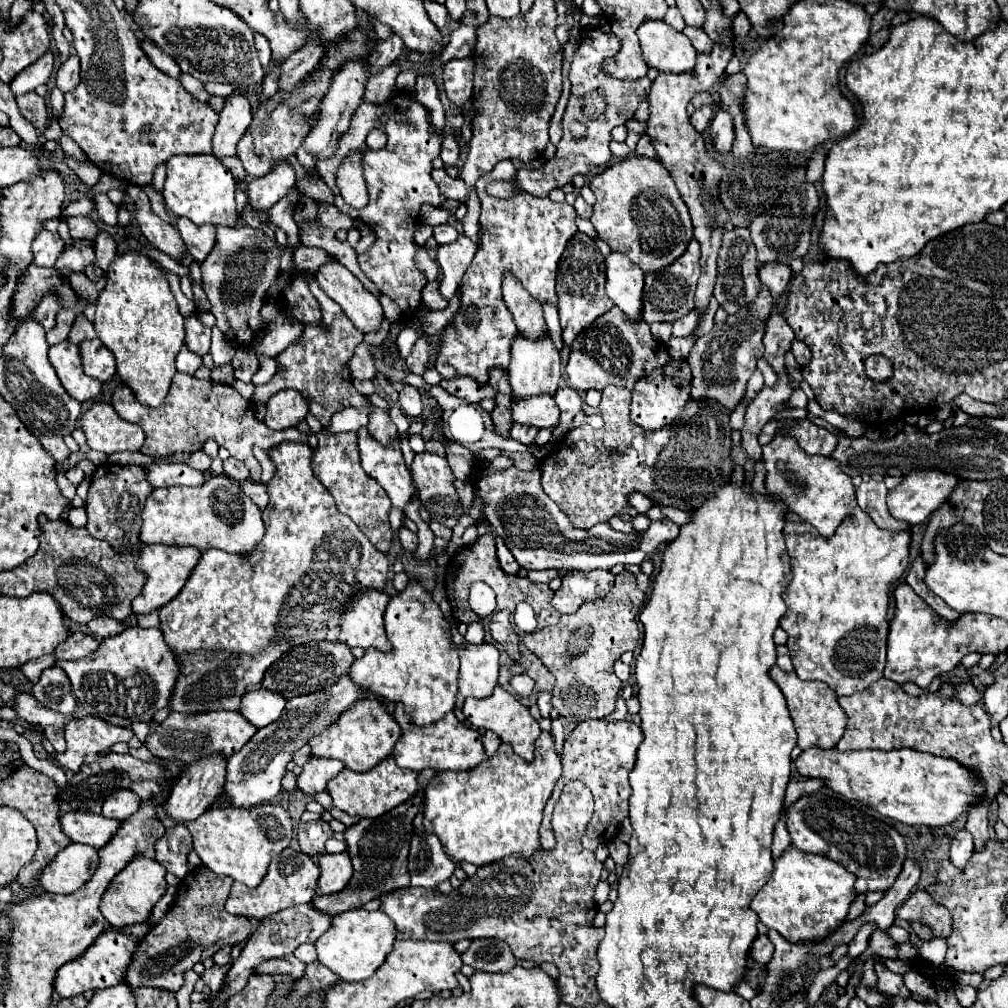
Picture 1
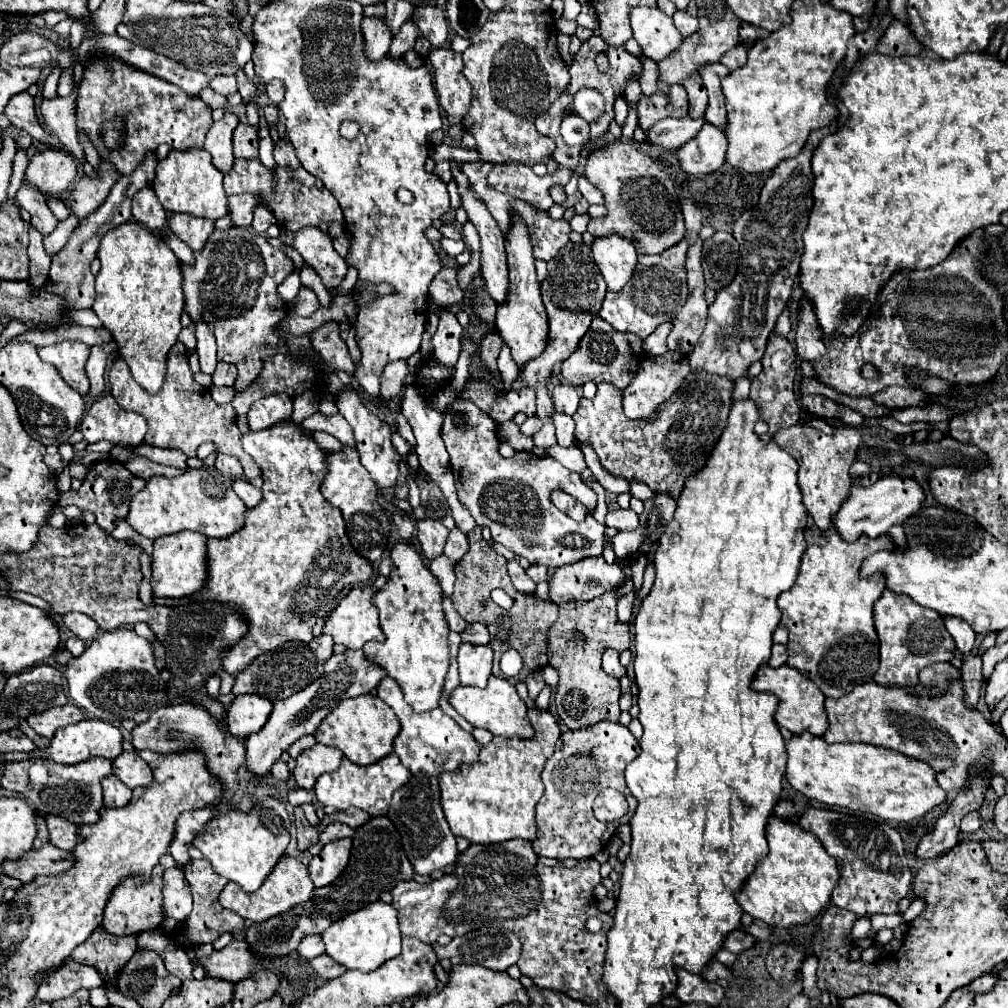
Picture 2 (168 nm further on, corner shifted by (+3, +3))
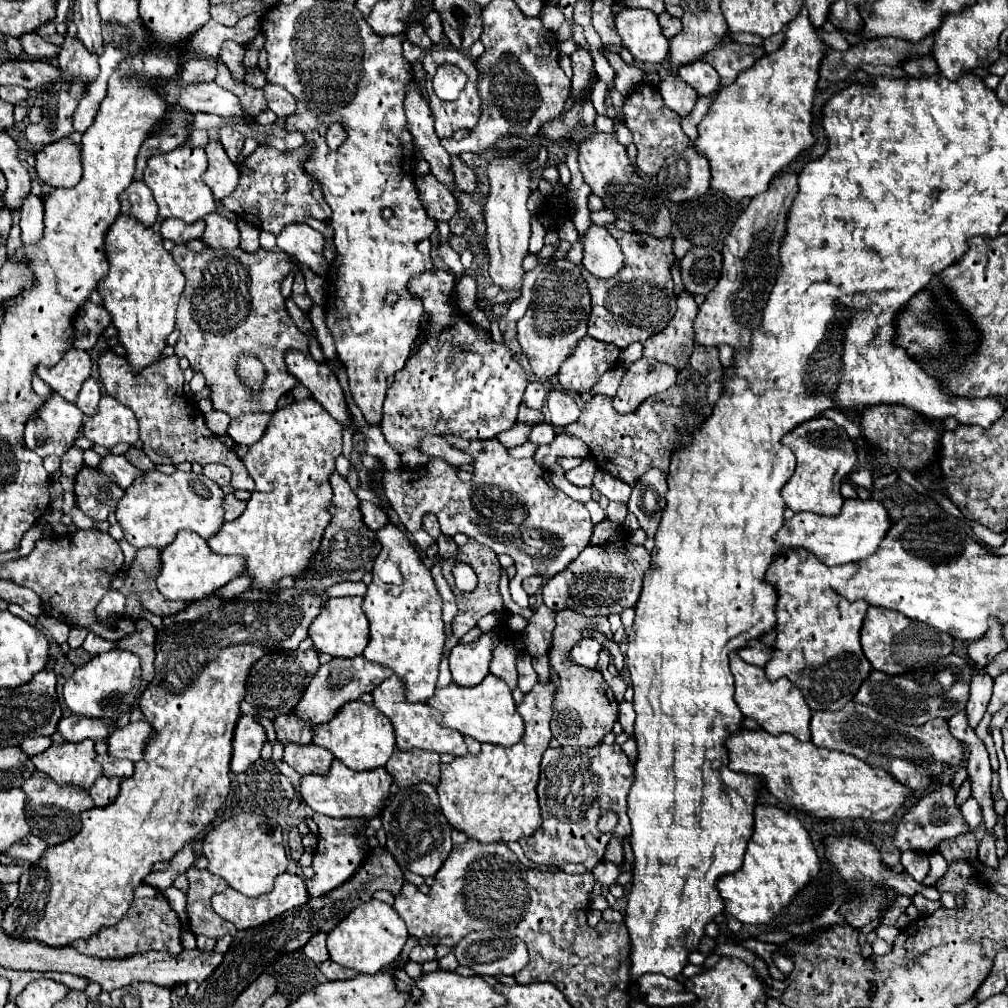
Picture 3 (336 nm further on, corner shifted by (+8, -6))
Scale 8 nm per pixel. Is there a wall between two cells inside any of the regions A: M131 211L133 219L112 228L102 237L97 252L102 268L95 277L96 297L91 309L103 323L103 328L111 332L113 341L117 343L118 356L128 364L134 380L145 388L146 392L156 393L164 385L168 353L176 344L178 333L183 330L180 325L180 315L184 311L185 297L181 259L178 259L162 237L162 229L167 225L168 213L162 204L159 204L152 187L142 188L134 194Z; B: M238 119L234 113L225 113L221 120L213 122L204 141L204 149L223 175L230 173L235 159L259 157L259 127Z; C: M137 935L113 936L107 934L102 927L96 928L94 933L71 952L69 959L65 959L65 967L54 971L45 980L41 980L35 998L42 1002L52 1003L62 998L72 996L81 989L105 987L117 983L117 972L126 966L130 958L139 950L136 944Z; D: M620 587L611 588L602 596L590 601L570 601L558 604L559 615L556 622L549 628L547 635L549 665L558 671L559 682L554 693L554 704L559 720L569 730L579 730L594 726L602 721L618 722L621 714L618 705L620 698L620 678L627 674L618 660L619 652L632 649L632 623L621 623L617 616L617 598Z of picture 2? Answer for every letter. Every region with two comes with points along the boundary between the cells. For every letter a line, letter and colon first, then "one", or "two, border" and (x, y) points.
A: two, border (133, 219), (143, 223), (149, 229), (161, 232)
B: two, border (239, 122), (231, 133), (232, 153), (235, 158)
C: two, border (65, 963), (68, 960), (72, 960), (91, 965), (106, 985)
D: two, border (619, 651), (608, 647), (600, 659), (601, 666), (612, 676), (619, 678)

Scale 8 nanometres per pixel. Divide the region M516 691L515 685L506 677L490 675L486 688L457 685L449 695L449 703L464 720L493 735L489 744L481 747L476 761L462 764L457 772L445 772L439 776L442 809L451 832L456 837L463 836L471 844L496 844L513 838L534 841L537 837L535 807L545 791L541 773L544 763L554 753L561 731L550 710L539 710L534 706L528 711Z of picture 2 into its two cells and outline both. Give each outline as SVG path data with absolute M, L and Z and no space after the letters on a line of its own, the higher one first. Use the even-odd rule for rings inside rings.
M490 675L486 688L457 685L450 692L449 703L474 728L484 729L497 737L530 739L535 732L527 706L516 691L515 685L510 684L506 677Z
M534 706L530 708L528 715L535 732L533 738L493 736L489 744L481 747L476 761L462 764L457 772L445 772L439 776L442 809L451 832L456 837L463 836L471 844L496 844L513 838L534 841L537 837L535 807L545 791L541 773L544 763L554 753L561 731L559 722L550 710L539 710L537 706Z

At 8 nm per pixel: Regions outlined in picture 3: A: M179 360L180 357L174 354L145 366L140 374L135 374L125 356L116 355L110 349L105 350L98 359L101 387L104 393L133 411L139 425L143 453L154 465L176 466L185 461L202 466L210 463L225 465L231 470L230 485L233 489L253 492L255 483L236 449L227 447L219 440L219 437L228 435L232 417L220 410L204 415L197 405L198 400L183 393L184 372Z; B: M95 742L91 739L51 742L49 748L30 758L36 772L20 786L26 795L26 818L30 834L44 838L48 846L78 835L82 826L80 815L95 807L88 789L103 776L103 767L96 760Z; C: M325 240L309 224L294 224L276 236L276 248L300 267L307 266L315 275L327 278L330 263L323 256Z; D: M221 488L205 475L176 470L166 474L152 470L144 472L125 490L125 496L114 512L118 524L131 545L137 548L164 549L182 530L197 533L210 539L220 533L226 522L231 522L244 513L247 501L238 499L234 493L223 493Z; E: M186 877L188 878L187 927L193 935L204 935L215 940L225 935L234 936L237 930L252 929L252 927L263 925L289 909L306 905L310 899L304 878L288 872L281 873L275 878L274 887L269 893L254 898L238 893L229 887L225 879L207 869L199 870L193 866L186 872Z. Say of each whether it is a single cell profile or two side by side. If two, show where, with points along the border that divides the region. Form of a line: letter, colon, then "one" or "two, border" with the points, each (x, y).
A: two, border (205, 415), (204, 419), (208, 427), (218, 437)
B: two, border (36, 770), (44, 772), (58, 783), (73, 783), (87, 790)
C: one
D: two, border (226, 494), (223, 497), (223, 517), (225, 522)
E: two, border (228, 886), (224, 891), (216, 893), (211, 898), (211, 906), (218, 914), (238, 929)

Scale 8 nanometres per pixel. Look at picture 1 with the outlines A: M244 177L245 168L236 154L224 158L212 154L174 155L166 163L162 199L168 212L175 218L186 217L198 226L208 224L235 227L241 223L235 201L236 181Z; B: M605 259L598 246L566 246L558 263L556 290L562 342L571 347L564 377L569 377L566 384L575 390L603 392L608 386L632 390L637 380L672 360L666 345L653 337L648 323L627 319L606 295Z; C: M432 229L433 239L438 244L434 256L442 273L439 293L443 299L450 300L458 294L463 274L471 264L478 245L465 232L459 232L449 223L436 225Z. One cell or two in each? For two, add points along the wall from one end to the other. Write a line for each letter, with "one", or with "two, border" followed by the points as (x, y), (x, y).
A: two, border (220, 158), (220, 162), (236, 180)
B: two, border (614, 306), (593, 320), (572, 341), (571, 345)
C: two, border (460, 232), (450, 242), (438, 244)

